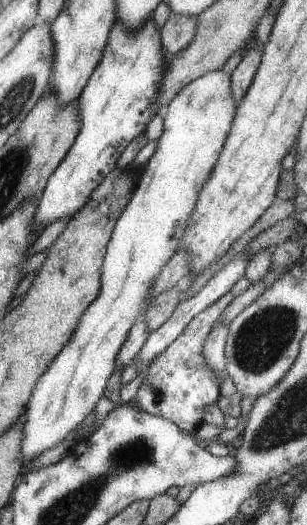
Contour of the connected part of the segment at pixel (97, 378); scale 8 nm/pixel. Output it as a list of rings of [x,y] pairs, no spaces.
[[[214,70],[203,74],[202,77],[195,79],[185,85],[175,96],[172,101],[166,105],[166,109],[163,111],[164,118],[164,129],[158,139],[157,147],[150,159],[145,162],[145,168],[143,173],[138,179],[135,188],[133,189],[130,201],[127,206],[122,211],[122,215],[118,218],[116,225],[114,226],[110,243],[105,247],[105,258],[103,261],[103,266],[101,269],[101,288],[98,297],[86,308],[84,314],[79,319],[76,329],[73,331],[70,341],[62,348],[62,351],[52,360],[52,363],[48,366],[48,369],[38,378],[36,385],[30,393],[30,399],[28,400],[25,411],[22,415],[22,427],[23,427],[23,441],[21,442],[21,454],[23,457],[23,465],[25,470],[30,466],[31,461],[47,449],[52,449],[55,445],[58,445],[70,431],[75,429],[79,423],[81,423],[85,417],[93,411],[96,403],[100,401],[103,396],[104,389],[106,389],[106,381],[115,370],[115,359],[122,347],[122,344],[126,341],[129,331],[132,329],[134,322],[138,321],[140,317],[145,314],[145,311],[149,308],[149,303],[147,302],[147,294],[150,291],[151,284],[153,280],[158,277],[161,272],[163,265],[166,265],[172,256],[179,249],[179,243],[185,232],[185,227],[189,222],[191,211],[194,209],[195,204],[199,198],[199,191],[204,187],[207,179],[211,176],[211,171],[214,169],[215,163],[218,161],[220,152],[224,147],[225,141],[227,140],[229,131],[231,130],[231,125],[233,124],[235,118],[235,111],[237,108],[237,103],[233,98],[232,93],[232,82],[231,75],[227,74],[224,70]]]

